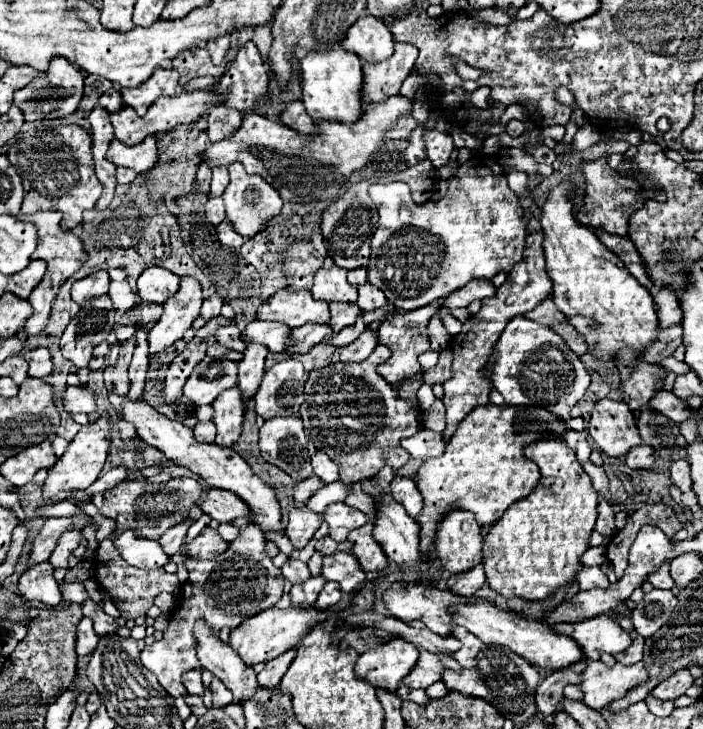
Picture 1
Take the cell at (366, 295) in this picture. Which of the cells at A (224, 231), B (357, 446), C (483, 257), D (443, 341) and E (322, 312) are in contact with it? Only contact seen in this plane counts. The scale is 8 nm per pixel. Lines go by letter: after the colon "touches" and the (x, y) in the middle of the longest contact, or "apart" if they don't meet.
A: apart
B: apart
C: touches (379, 288)
D: apart
E: apart

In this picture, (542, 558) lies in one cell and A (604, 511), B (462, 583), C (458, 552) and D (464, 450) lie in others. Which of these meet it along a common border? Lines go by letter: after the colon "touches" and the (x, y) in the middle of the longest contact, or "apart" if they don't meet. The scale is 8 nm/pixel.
A: touches (596, 516)
B: touches (484, 571)
C: touches (482, 548)
D: touches (537, 466)

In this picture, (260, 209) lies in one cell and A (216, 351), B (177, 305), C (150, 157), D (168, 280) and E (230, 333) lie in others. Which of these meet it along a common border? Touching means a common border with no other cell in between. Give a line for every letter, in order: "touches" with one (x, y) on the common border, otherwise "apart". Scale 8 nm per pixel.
A: apart
B: apart
C: apart
D: apart
E: apart

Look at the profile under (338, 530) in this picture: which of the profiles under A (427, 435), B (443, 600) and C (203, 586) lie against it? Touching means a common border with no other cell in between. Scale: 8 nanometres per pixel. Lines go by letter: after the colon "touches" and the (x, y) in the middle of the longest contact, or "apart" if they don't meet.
A: apart
B: apart
C: apart

